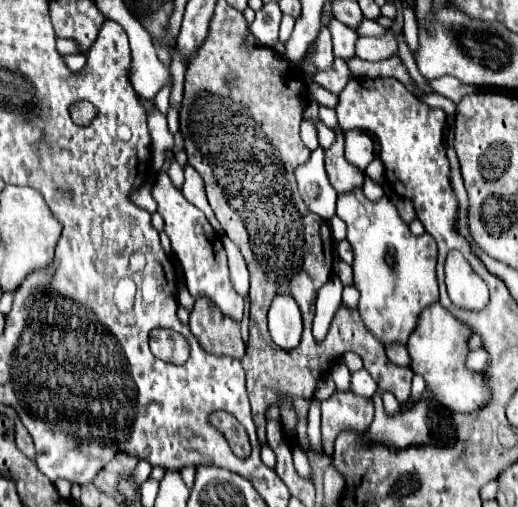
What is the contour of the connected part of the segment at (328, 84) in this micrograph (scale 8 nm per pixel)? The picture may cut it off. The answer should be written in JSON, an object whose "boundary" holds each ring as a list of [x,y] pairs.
{"boundary":[[[334,58],[334,64],[328,68],[328,70],[322,70],[322,72],[316,72],[312,76],[304,76],[306,78],[306,84],[316,84],[332,94],[340,94],[340,90],[344,90],[344,86],[348,84],[348,78],[352,78],[348,74],[348,66],[346,66],[346,60],[342,58]]]}

